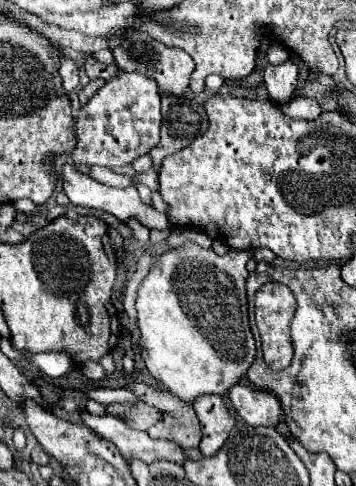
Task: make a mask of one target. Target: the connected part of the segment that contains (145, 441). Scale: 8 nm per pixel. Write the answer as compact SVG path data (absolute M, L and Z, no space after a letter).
M83 411L81 419L89 429L99 433L103 439L115 443L127 461L141 459L145 463L151 463L157 459L167 459L179 465L187 461L185 449L181 449L177 443L169 439L153 439L147 435L147 431L137 431L127 427L119 417L113 415L93 417Z

